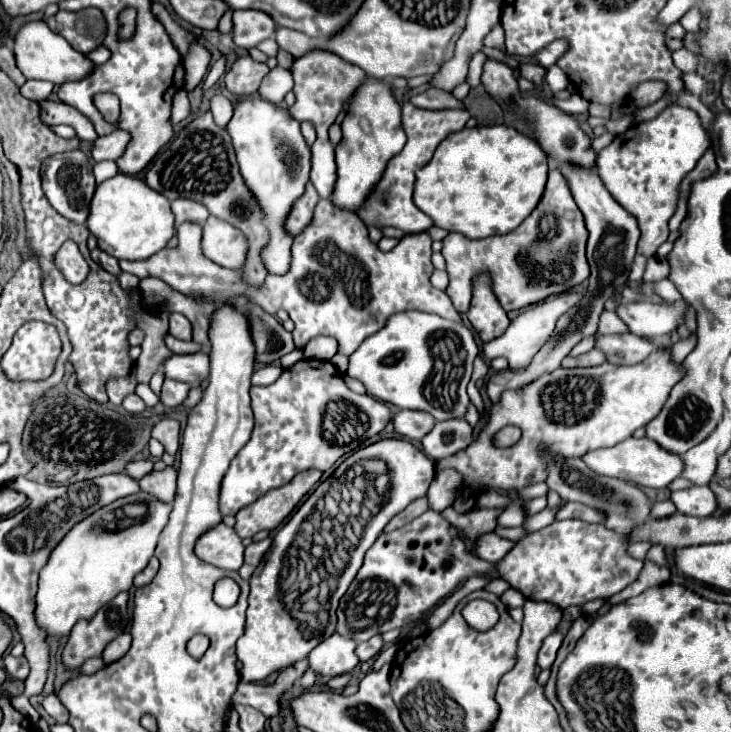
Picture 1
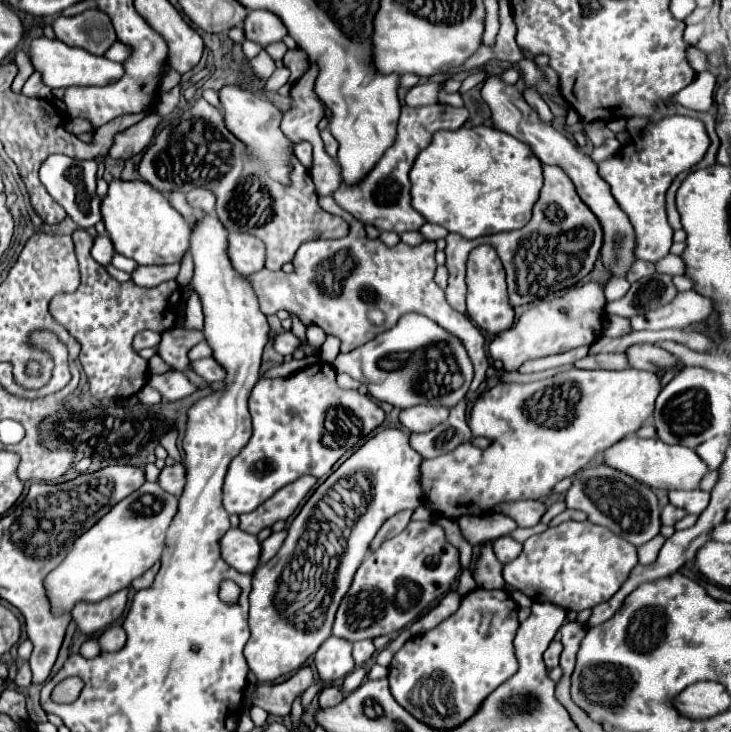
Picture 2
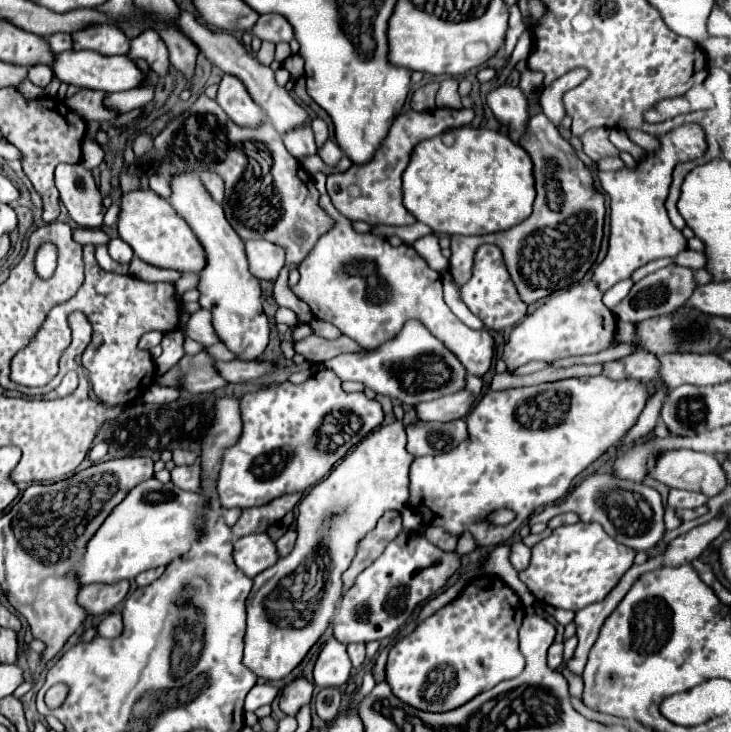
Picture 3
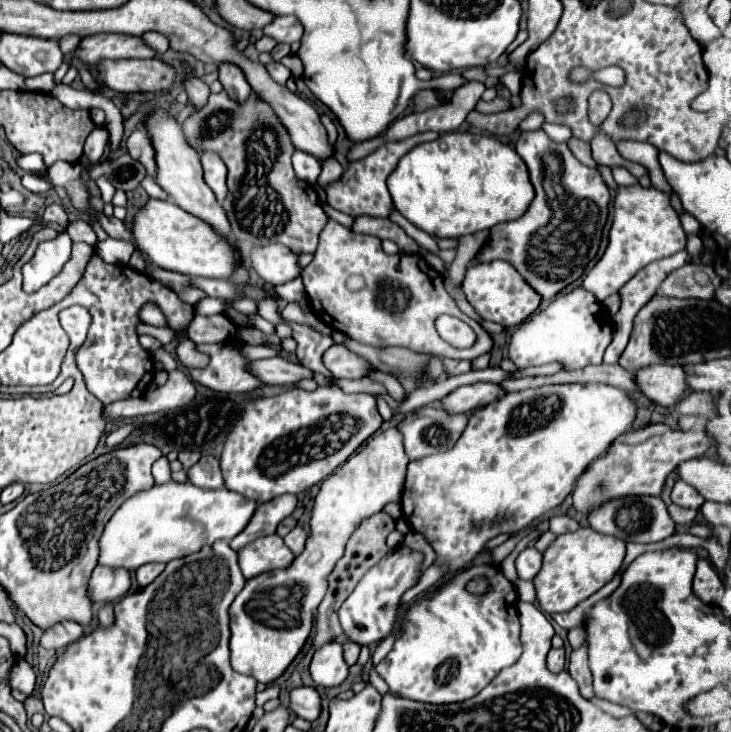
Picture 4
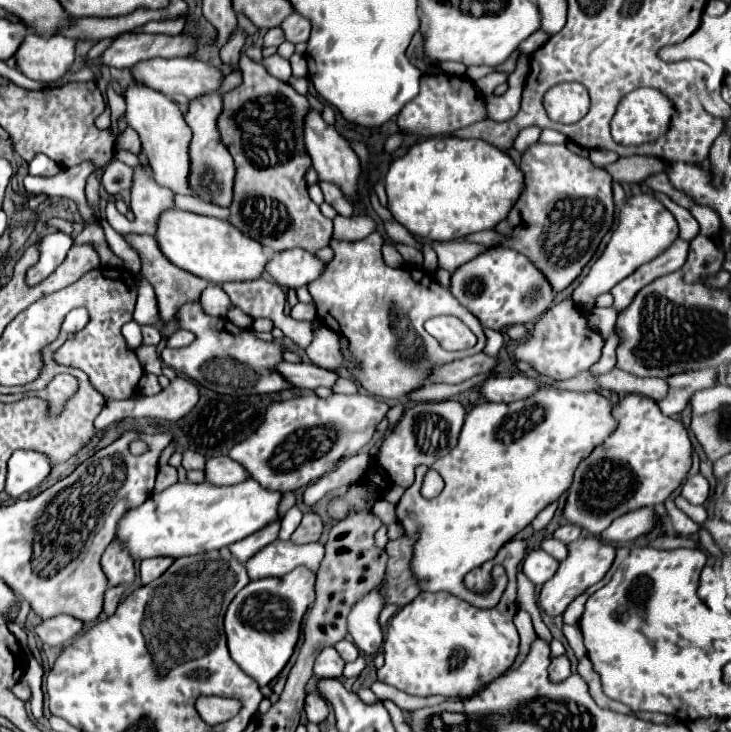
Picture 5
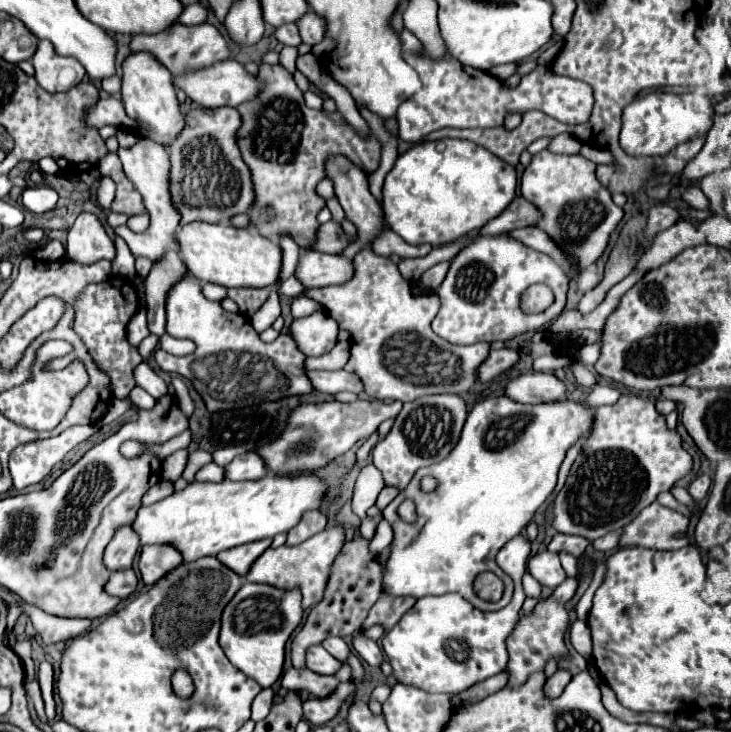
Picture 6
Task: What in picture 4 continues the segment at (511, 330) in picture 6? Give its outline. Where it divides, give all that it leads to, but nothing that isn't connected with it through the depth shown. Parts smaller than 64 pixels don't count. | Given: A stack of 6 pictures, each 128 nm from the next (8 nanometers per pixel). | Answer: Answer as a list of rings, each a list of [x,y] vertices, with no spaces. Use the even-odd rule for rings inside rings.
[[[492,260],[486,264],[468,266],[466,278],[462,282],[462,292],[482,320],[496,322],[504,328],[522,324],[540,306],[540,296],[536,296],[536,292],[532,292],[532,288],[528,288],[528,284],[520,280],[520,274],[504,260]],[[440,316],[436,320],[436,330],[440,332],[440,336],[456,346],[456,348],[470,348],[474,344],[474,332],[472,328],[468,328],[466,324],[462,324],[458,318],[450,318],[450,316]]]

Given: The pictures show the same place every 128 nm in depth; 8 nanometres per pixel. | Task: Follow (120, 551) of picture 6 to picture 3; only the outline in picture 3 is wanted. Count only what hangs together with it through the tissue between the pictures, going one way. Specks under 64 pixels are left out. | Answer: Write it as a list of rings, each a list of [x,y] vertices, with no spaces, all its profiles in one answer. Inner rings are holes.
[[[122,580],[120,584],[90,584],[90,588],[82,588],[78,592],[78,604],[86,610],[86,614],[104,616],[116,610],[116,606],[122,604],[122,600],[128,594],[130,584]]]

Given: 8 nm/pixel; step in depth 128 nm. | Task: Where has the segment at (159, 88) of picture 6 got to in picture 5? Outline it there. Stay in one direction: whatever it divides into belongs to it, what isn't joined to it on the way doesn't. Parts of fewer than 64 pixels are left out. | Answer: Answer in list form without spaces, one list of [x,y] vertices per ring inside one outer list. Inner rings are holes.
[[[136,82],[126,90],[124,98],[126,98],[126,122],[140,134],[142,152],[148,156],[156,184],[170,188],[174,194],[194,196],[188,184],[190,176],[188,146],[192,132],[184,122],[184,116],[178,110],[178,106],[168,96],[160,96],[160,92],[152,92],[152,88],[144,88],[142,84]]]

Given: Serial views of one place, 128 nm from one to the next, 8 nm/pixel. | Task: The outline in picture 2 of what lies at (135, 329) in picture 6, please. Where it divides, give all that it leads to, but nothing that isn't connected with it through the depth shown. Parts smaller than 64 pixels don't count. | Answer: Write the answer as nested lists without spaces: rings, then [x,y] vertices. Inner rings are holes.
[[[166,330],[166,332],[162,332],[160,356],[174,370],[184,370],[186,368],[186,352],[200,340],[202,340],[200,330]]]

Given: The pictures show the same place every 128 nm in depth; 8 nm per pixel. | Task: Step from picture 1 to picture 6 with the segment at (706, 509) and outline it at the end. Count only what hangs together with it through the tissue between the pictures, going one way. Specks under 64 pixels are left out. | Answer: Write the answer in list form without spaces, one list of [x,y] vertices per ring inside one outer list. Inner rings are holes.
[[[700,474],[690,486],[688,486],[688,492],[690,492],[690,496],[696,500],[696,502],[700,502],[706,494],[708,494],[708,490],[710,490],[710,478],[706,476],[706,474]]]

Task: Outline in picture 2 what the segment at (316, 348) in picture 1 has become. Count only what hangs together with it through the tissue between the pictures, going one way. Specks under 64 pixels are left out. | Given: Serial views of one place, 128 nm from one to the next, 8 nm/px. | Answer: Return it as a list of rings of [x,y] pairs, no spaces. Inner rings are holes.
[[[308,326],[306,336],[308,336],[308,344],[310,344],[312,348],[322,348],[322,344],[324,344],[324,340],[326,340],[324,330],[318,328],[318,326]]]

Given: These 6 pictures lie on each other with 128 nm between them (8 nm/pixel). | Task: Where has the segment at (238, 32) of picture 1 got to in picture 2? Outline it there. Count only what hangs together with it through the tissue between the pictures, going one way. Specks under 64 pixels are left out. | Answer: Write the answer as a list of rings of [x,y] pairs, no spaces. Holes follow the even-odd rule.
[[[252,10],[244,18],[244,36],[246,40],[258,42],[260,46],[268,46],[272,42],[278,42],[286,36],[286,28],[276,14],[268,10]]]

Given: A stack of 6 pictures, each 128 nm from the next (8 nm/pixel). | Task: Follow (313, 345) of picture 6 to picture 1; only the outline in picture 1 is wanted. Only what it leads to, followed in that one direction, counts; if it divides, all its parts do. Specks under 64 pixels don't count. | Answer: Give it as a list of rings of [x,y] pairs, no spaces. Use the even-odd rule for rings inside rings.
[[[406,310],[390,316],[382,330],[368,336],[360,344],[360,348],[350,356],[348,374],[362,380],[368,394],[382,402],[390,402],[398,408],[422,410],[432,414],[436,422],[444,422],[450,418],[464,418],[468,410],[470,398],[466,394],[466,386],[470,382],[472,362],[478,352],[480,350],[474,340],[474,334],[464,322],[454,322],[438,314],[428,314],[420,310]]]

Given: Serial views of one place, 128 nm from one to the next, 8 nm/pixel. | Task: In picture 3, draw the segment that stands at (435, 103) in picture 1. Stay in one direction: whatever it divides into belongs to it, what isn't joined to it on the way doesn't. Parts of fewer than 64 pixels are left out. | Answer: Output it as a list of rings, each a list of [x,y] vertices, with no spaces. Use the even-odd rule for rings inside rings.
[[[430,82],[430,84],[424,84],[420,86],[412,98],[410,98],[410,108],[412,110],[430,110],[434,106],[434,100],[436,100],[436,92],[438,92],[438,82]]]

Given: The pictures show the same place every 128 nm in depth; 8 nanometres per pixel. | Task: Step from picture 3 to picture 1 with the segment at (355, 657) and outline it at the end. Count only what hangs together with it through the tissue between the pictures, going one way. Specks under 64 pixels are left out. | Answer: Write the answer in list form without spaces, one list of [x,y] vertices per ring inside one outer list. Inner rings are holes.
[[[372,636],[370,640],[358,644],[358,648],[356,648],[356,656],[360,658],[360,662],[368,662],[370,658],[378,656],[378,654],[382,652],[382,648],[384,648],[384,640],[382,640],[382,636]]]

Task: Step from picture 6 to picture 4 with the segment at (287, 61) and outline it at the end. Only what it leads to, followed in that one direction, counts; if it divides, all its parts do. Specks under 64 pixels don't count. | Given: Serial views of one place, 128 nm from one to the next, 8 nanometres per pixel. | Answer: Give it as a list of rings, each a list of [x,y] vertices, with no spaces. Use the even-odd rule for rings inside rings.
[[[272,62],[272,64],[268,64],[268,66],[266,66],[266,70],[268,70],[268,74],[270,74],[278,84],[286,84],[286,80],[290,78],[288,68],[286,68],[286,66],[282,66],[280,62]]]

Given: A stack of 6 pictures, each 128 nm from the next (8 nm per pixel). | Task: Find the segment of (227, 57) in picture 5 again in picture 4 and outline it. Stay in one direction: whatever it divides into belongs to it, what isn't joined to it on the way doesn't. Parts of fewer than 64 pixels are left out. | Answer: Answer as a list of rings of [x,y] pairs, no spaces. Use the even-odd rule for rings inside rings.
[[[220,64],[220,76],[218,80],[224,86],[224,92],[238,102],[246,102],[252,88],[250,84],[244,80],[244,74],[240,72],[240,68],[236,68],[234,64]]]

